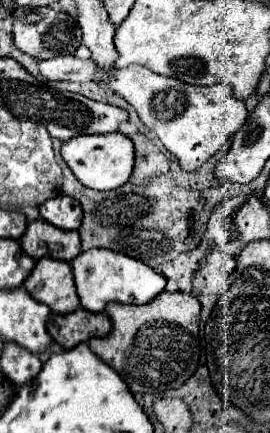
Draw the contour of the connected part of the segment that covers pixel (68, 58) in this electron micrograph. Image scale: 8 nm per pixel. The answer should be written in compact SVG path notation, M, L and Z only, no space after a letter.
M60 55L48 61L40 61L38 67L48 81L86 83L96 79L96 63L92 63L90 59L78 59L74 55Z

